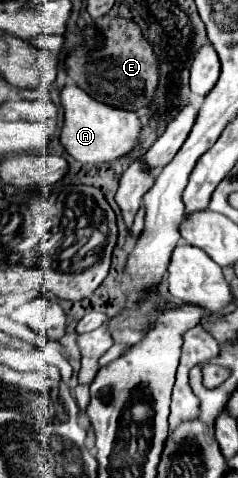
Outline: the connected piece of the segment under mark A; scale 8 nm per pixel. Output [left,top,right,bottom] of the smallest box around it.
[59,82,141,164]

